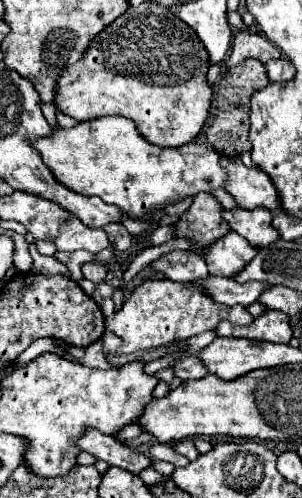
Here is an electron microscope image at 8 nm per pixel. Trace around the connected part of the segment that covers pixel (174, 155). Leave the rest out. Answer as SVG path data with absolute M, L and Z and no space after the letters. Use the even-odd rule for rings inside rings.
M120 116L58 128L50 136L34 140L32 146L62 186L82 196L98 196L132 218L162 210L184 196L224 186L224 170L218 164L220 156L212 146L196 142L178 148L152 146L140 136L132 120Z

